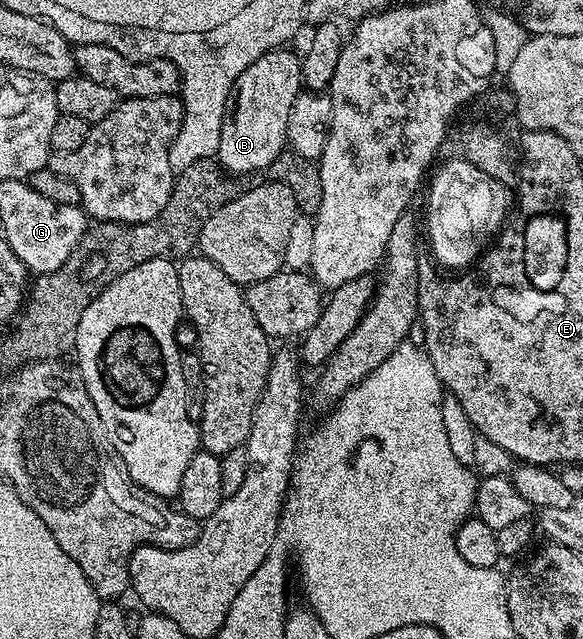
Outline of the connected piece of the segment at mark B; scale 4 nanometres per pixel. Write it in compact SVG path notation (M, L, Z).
M291 48L278 50L266 50L262 56L241 76L237 76L233 91L233 105L223 120L221 128L221 140L219 141L219 153L217 161L228 175L255 174L266 171L273 160L283 153L287 146L287 125L289 124L289 108L293 108L293 100L304 89L303 73L301 72L301 58L298 53L294 54Z

